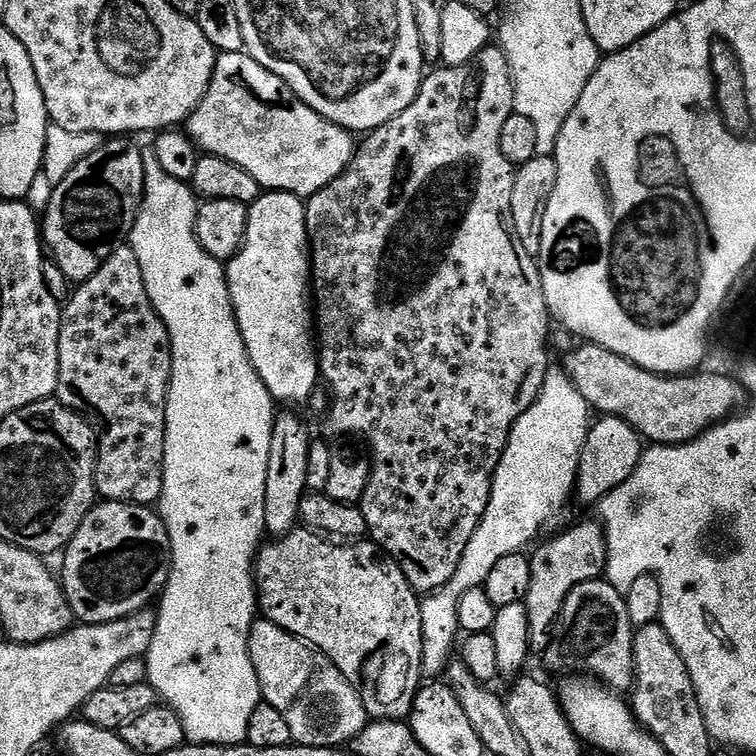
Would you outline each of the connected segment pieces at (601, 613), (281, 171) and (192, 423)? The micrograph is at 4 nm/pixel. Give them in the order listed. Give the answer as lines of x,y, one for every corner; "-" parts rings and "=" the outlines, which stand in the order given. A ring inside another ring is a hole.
607,578
599,580
591,580
590,582
582,582
578,586
574,586
574,590
570,590
570,594
566,594
566,602
562,602
562,610
558,614
555,624
552,625
550,635
547,637
548,645
544,648
544,664
552,672
568,672
564,674
583,674
589,678
602,678
603,683
608,686
615,685
615,680
620,680
632,670
632,638
634,635
634,625
630,614
626,610
626,602
624,601
624,592
616,588
608,581
=
247,51
222,52
217,55
214,74
202,102
186,121
186,131
201,153
226,158
234,162
260,183
261,189
289,192
301,198
312,196
318,190
330,186
352,161
358,147
353,133
340,128
334,122
322,118
306,102
299,100
266,66
259,64
=
152,147
142,150
144,168
143,202
139,208
138,218
132,227
128,239
128,246
137,255
138,266
142,266
142,278
146,286
146,294
150,294
150,302
154,310
162,318
166,330
170,334
172,343
172,377
168,383
168,401
166,402
166,450
164,451
164,485
158,501
160,517
170,538
172,547
172,569
168,575
168,585
164,587
159,597
158,611
156,612
156,629
154,638
150,642
146,653
148,665
147,683
151,684
157,697
167,707
173,708
182,722
184,739
189,744
242,744
247,741
246,726
250,726
250,714
262,702
258,674
254,670
254,662
250,658
248,643
250,630
258,619
258,605
256,602
256,585
254,583
254,561
261,547
260,535
265,535
264,519
266,518
266,478
268,477
268,463
270,462
270,438
272,426
278,415
277,405
272,395
266,390
262,378
248,361
248,351
242,342
240,327
236,325
236,315
232,309
232,299
228,290
226,268
221,261
216,260
202,246
196,237
196,209
198,197
185,181
171,178
162,170
157,155

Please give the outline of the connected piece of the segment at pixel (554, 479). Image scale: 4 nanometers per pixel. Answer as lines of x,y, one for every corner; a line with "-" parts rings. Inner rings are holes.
560,367
544,379
538,398
514,422
506,450
492,476
492,497
480,520
478,530
470,538
458,570
446,586
423,597
422,638
424,639
423,675
436,676
447,669
458,644
460,623
458,602
466,590
483,588
490,569
511,552
527,549
527,544
559,514
568,499
573,499
578,462
590,427
590,409
572,384
572,379

